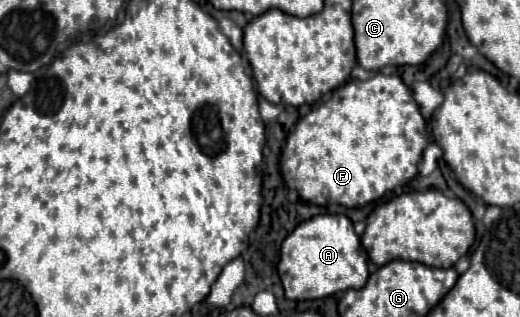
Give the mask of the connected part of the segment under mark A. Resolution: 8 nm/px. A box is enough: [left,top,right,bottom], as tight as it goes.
[278,214,368,300]

